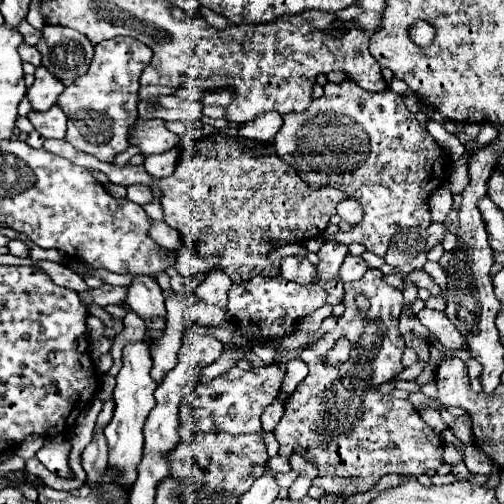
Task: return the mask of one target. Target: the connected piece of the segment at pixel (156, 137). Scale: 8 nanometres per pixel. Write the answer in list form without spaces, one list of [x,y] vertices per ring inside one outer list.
[[[137,120],[139,124],[135,124],[135,130],[129,134],[129,144],[137,146],[141,150],[141,154],[149,156],[149,154],[163,154],[167,150],[171,150],[177,142],[179,136],[169,132],[163,124],[163,120]]]

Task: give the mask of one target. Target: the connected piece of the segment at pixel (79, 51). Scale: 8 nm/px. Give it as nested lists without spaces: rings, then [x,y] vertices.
[[[45,26],[37,50],[41,52],[41,66],[45,66],[65,86],[83,76],[93,58],[93,46],[89,40],[71,28]]]

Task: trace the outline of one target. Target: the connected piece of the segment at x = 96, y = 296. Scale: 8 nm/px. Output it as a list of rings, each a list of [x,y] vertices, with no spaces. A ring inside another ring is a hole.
[[[103,284],[101,288],[81,292],[79,296],[81,296],[81,300],[83,300],[85,306],[95,304],[95,306],[105,308],[107,304],[121,304],[121,302],[125,302],[125,286],[109,286],[109,284]]]

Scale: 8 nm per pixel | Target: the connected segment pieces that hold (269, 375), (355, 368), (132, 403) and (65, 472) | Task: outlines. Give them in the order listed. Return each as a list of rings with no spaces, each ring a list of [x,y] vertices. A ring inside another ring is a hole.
[[[235,366],[229,370],[229,374],[221,374],[205,384],[199,384],[191,394],[187,394],[179,410],[179,420],[191,432],[195,430],[229,432],[229,434],[261,432],[259,416],[263,408],[279,396],[283,376],[285,370],[279,366],[267,366],[247,372]]]
[[[369,268],[361,280],[345,284],[343,304],[345,312],[339,316],[335,330],[303,350],[301,358],[309,366],[309,374],[285,400],[285,412],[273,434],[279,442],[281,456],[289,458],[291,454],[301,454],[317,468],[315,486],[337,496],[351,496],[371,490],[379,478],[391,472],[419,476],[427,470],[437,470],[443,464],[443,438],[421,420],[409,400],[377,392],[381,384],[399,378],[405,370],[401,364],[405,342],[399,334],[401,292],[383,282],[379,270]],[[359,294],[371,300],[371,308],[365,314],[359,314],[355,308],[353,298]],[[341,336],[349,338],[353,344],[349,362],[337,368],[319,364],[321,354],[327,354]],[[349,478],[359,478],[361,484],[347,484],[345,480]]]
[[[133,342],[123,348],[123,366],[117,374],[117,386],[113,392],[115,400],[115,414],[111,424],[105,428],[105,436],[109,442],[109,464],[117,468],[121,474],[117,476],[117,482],[125,488],[133,486],[137,478],[137,466],[143,456],[143,424],[149,416],[149,412],[155,408],[155,388],[157,384],[151,380],[151,354],[149,354],[149,342]]]
[[[53,436],[53,438],[45,440],[43,448],[37,450],[35,456],[39,458],[39,462],[47,470],[51,470],[51,472],[55,472],[55,474],[59,474],[63,478],[69,478],[69,476],[73,476],[73,472],[71,472],[71,468],[67,464],[69,450],[71,450],[69,438],[65,438],[65,436]]]

